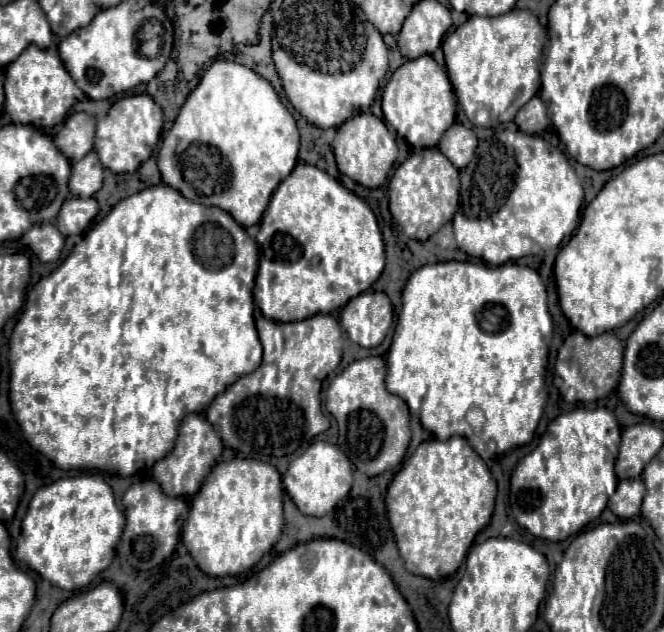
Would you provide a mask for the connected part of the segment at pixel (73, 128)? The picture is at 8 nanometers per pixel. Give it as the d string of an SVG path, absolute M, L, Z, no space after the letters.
M76 112L64 122L60 132L54 136L54 144L70 162L80 160L94 146L94 130L96 118L86 112Z

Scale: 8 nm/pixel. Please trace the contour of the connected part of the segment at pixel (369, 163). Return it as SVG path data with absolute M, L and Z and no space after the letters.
M370 112L352 116L342 126L338 126L332 148L334 148L338 170L350 176L354 182L368 188L378 188L386 182L388 173L392 170L398 156L394 136L388 132L386 124Z

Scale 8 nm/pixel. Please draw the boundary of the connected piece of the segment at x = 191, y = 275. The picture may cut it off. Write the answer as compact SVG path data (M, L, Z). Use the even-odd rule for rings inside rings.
M158 184L134 196L120 200L110 214L93 224L82 242L74 246L70 256L52 272L42 278L28 294L24 312L10 336L10 392L12 414L20 424L24 438L34 450L50 458L63 470L99 470L120 476L132 476L149 469L152 478L154 464L166 456L176 440L178 426L186 414L204 412L206 406L234 384L240 376L254 372L262 364L262 344L254 326L252 288L258 270L258 246L234 218L218 208L206 208L186 200L178 190Z

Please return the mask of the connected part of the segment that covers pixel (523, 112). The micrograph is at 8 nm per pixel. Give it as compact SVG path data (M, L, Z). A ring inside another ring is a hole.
M534 96L532 100L528 100L516 114L514 122L518 124L518 128L526 134L540 134L548 124L550 124L550 118L546 114L546 106L544 102Z

